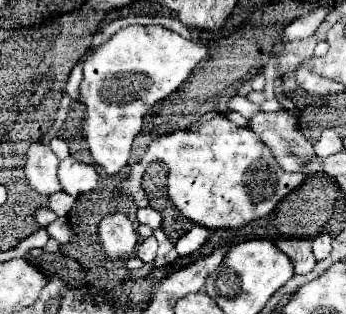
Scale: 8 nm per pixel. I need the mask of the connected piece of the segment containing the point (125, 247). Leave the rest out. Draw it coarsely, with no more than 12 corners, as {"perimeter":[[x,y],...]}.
{"perimeter":[[121,213],[101,221],[99,237],[109,259],[129,255],[139,239]]}

